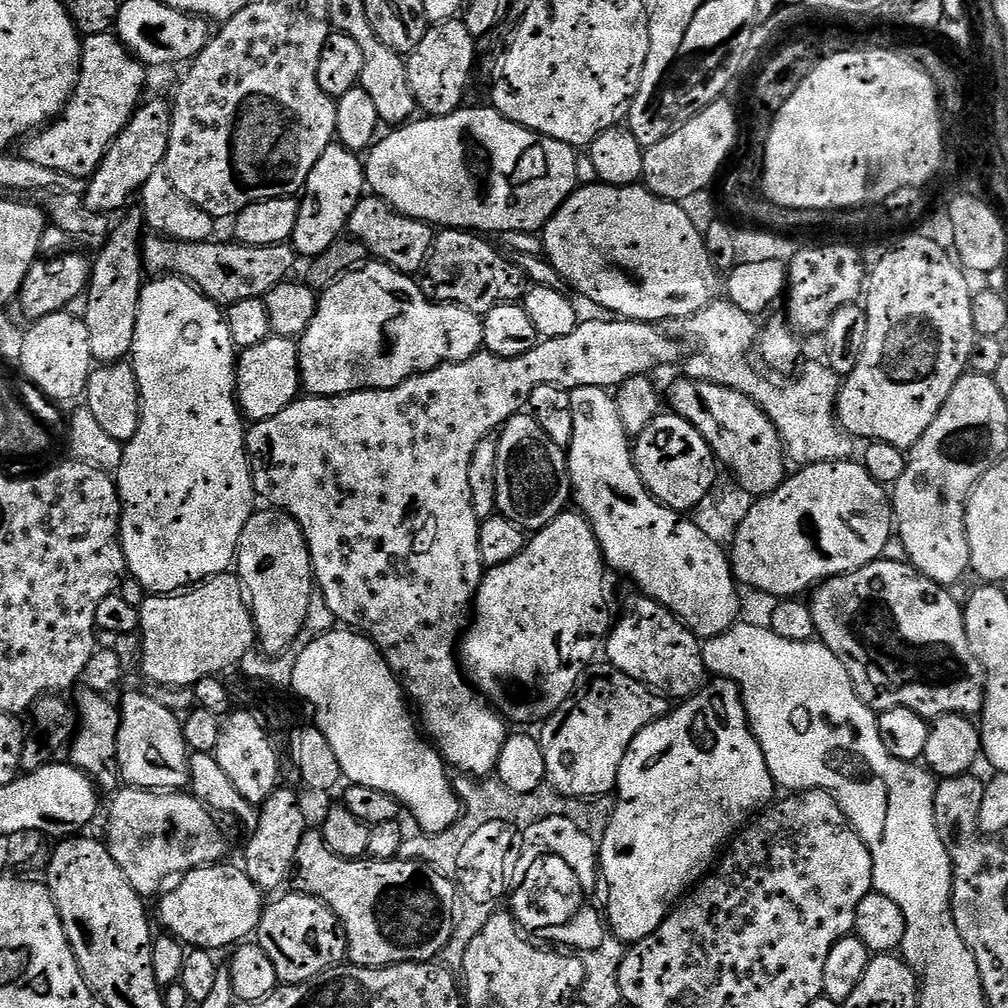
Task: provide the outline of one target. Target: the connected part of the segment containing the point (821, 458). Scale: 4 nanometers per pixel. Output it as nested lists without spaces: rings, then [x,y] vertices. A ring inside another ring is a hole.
[[[717,298],[696,311],[686,328],[700,346],[684,366],[687,379],[726,386],[746,394],[774,422],[780,441],[784,443],[785,457],[791,463],[793,460],[796,466],[842,462],[857,455],[857,441],[841,429],[836,419],[836,400],[840,397],[842,378],[823,359],[805,359],[795,373],[793,384],[778,384],[754,372],[750,364],[747,351],[757,345],[760,333],[755,317],[739,310],[726,298]]]

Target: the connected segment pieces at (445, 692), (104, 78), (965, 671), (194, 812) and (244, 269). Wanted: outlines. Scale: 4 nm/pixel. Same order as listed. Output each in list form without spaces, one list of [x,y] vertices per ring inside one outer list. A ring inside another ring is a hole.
[[[623,318],[604,319],[608,320],[585,319],[576,327],[574,334],[566,334],[566,338],[540,340],[534,346],[534,350],[514,358],[502,358],[490,351],[481,350],[469,360],[463,360],[457,364],[442,364],[439,368],[425,372],[422,376],[412,376],[406,382],[393,388],[347,392],[345,396],[297,398],[290,406],[286,406],[286,410],[282,410],[282,414],[274,414],[274,418],[257,420],[246,432],[248,460],[252,464],[252,481],[256,487],[256,495],[263,503],[264,500],[268,503],[265,505],[293,516],[298,526],[304,531],[312,559],[314,584],[319,595],[323,596],[326,606],[330,606],[330,610],[341,625],[367,636],[380,649],[380,653],[388,661],[392,673],[400,681],[401,688],[404,689],[407,699],[411,701],[414,708],[414,703],[416,703],[415,711],[418,713],[419,723],[427,739],[453,769],[457,768],[455,770],[457,773],[467,774],[473,778],[487,777],[487,772],[495,773],[496,764],[502,754],[502,746],[508,741],[510,728],[505,717],[501,716],[466,679],[457,656],[458,641],[465,629],[469,627],[470,613],[476,602],[476,592],[484,581],[486,571],[482,562],[482,554],[478,554],[478,530],[481,521],[474,514],[474,506],[470,498],[470,458],[474,458],[474,450],[478,450],[478,442],[482,442],[482,438],[493,435],[508,423],[511,416],[517,415],[527,405],[530,394],[538,390],[538,386],[553,384],[569,390],[582,386],[598,386],[615,390],[630,378],[651,373],[653,371],[651,368],[655,364],[672,364],[679,358],[679,342],[659,336],[656,333],[655,323]]]
[[[107,32],[106,34],[83,37],[80,77],[76,88],[72,91],[72,97],[68,100],[68,107],[43,131],[33,135],[27,141],[29,144],[22,148],[22,154],[30,162],[38,162],[38,166],[47,166],[49,170],[58,170],[64,177],[73,176],[79,180],[88,180],[98,170],[106,150],[115,142],[118,134],[122,134],[122,130],[145,99],[144,83],[148,80],[147,74],[149,75],[145,65],[141,64],[128,51],[128,47],[121,42],[119,36]]]
[[[881,558],[875,560],[873,564],[862,566],[862,570],[854,570],[853,572],[830,578],[811,593],[810,603],[819,643],[826,645],[836,655],[838,662],[842,662],[842,666],[846,666],[846,674],[850,674],[850,682],[854,686],[858,698],[867,708],[872,709],[877,714],[886,710],[894,710],[895,708],[909,708],[914,710],[914,714],[924,717],[929,722],[937,720],[940,716],[949,716],[950,714],[958,714],[969,718],[975,717],[975,712],[977,715],[984,706],[986,673],[984,663],[977,658],[974,650],[970,650],[970,638],[966,638],[964,610],[961,601],[959,599],[956,601],[948,593],[951,591],[945,585],[934,583],[933,580],[926,578],[917,568],[912,567],[911,564],[903,559],[900,559],[901,561],[888,559]]]
[[[124,786],[111,800],[106,837],[108,853],[142,898],[155,897],[171,876],[179,878],[185,872],[221,863],[227,857],[224,855],[228,852],[228,840],[216,825],[217,817],[187,791]]]
[[[148,234],[142,240],[142,259],[145,273],[153,277],[179,276],[195,284],[206,298],[221,306],[231,306],[247,300],[264,298],[276,286],[287,281],[288,271],[298,261],[291,243],[274,246],[250,246],[249,244],[187,244],[170,240],[159,234]]]

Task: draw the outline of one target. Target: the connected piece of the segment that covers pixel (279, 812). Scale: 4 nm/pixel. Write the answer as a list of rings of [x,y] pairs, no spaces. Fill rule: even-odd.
[[[287,786],[276,789],[266,803],[259,805],[256,826],[251,829],[248,845],[244,848],[244,873],[256,884],[261,893],[268,894],[284,883],[289,883],[294,872],[298,842],[302,842],[304,833],[309,831],[310,824],[304,817],[304,808],[300,800]]]

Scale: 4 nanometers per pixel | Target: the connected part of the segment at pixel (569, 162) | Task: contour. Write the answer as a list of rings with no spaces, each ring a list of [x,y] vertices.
[[[461,106],[455,112],[445,116],[428,116],[427,118],[416,118],[407,124],[391,129],[388,136],[384,135],[369,149],[365,157],[364,173],[367,187],[381,200],[386,201],[397,212],[415,220],[424,220],[427,224],[439,226],[441,229],[459,228],[475,232],[477,234],[492,234],[488,232],[514,232],[517,234],[536,234],[543,229],[548,220],[565,204],[576,191],[578,181],[576,179],[577,149],[569,146],[566,142],[558,142],[554,138],[546,138],[537,132],[531,132],[529,128],[518,126],[510,122],[501,112],[497,112],[491,106],[485,108],[468,108]]]

